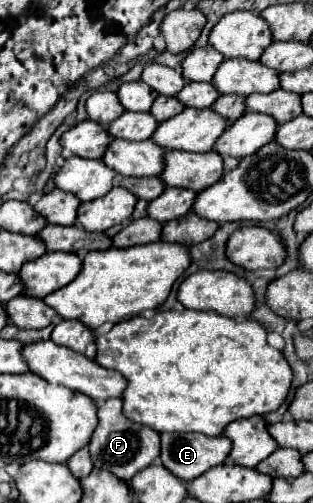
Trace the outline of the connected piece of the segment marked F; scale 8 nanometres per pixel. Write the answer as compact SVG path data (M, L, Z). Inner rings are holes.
M110 398L100 404L98 408L100 424L90 440L90 454L94 460L94 466L106 468L108 472L116 474L122 480L130 480L136 472L150 466L158 458L160 448L160 434L152 428L146 428L144 424L130 424L126 416L122 416L122 400Z

